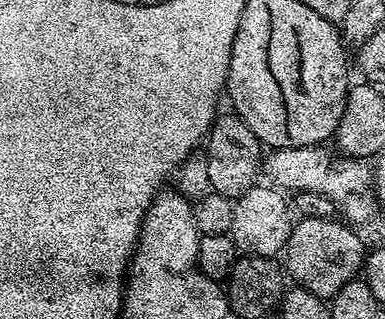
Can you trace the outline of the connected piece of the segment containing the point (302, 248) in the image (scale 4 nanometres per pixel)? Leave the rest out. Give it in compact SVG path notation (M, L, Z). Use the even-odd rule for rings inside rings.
M302 217L294 221L293 231L283 251L283 269L302 290L329 300L362 273L367 257L367 246L361 243L352 225L333 218ZM353 229L353 230L352 230Z

